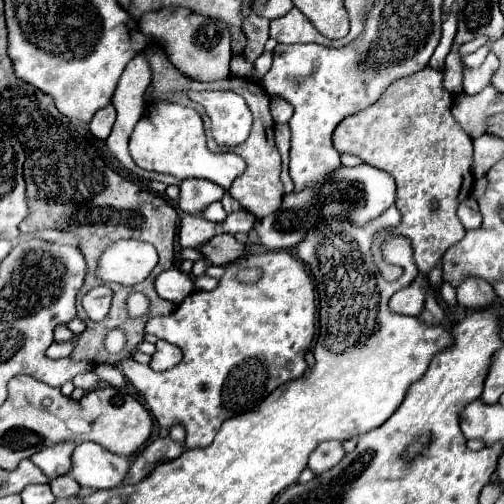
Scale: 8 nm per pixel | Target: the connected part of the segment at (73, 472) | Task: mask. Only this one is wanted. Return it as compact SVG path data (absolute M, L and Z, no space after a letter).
M81 442L71 454L69 476L79 482L79 486L101 490L115 488L123 482L129 470L129 460L117 456L95 442Z

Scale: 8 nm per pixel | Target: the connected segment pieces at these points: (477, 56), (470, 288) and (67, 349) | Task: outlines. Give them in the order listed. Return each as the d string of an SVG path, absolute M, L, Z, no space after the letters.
M481 46L481 48L479 48L479 50L475 50L473 54L463 56L463 64L467 64L467 66L475 68L475 66L483 64L483 60L485 60L485 56L487 56L487 54L489 54L489 46Z
M467 276L457 286L457 302L467 308L483 308L497 302L497 296L489 282L479 276Z
M75 338L75 340L71 340L71 342L65 342L65 344L57 344L57 342L55 342L55 344L47 350L47 358L51 358L51 360L67 358L67 356L71 354L71 350L73 350L75 342L77 342L77 338Z

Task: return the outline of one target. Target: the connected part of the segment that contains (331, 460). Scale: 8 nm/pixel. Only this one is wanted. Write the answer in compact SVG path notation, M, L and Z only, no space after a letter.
M337 440L321 442L309 456L309 468L315 474L321 474L323 470L329 470L331 466L335 466L343 456L345 456L345 450L343 450L341 442L337 442Z

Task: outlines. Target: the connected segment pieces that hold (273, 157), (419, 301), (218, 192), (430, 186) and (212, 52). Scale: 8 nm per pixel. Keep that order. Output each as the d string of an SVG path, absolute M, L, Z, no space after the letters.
M251 88L251 112L253 112L253 132L249 134L249 138L245 140L245 144L239 144L235 148L235 154L243 156L247 162L245 174L241 174L229 194L247 210L251 212L255 218L263 218L271 212L275 212L279 208L281 202L281 188L283 184L279 182L279 172L281 172L281 156L275 146L274 142L274 120L270 113L271 97L267 94L265 89Z
M419 274L410 286L391 296L389 310L403 316L419 316L424 308L427 287L427 278Z
M183 180L181 182L181 196L179 196L179 208L189 214L203 212L211 202L217 202L223 198L225 190L209 180Z
M431 68L399 78L387 86L375 104L343 118L333 132L333 146L339 154L355 154L365 164L381 168L395 178L395 206L401 212L401 224L389 232L411 240L413 258L421 274L427 274L465 236L455 212L471 194L475 182L469 172L473 146L451 116L453 96L443 90L441 80L443 74Z
M161 8L141 16L139 26L145 34L153 36L185 76L193 80L223 80L229 76L231 60L231 38L225 22L183 10L183 8Z

